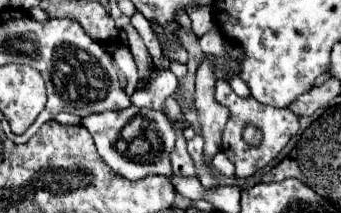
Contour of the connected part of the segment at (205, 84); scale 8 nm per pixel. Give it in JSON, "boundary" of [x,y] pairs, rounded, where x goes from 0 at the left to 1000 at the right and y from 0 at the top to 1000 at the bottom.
{"boundary":[[[604,263],[575,338],[569,507],[581,526],[581,573],[598,638],[598,751],[616,770],[651,685],[651,610],[669,573],[669,516],[628,469],[622,263]]]}

